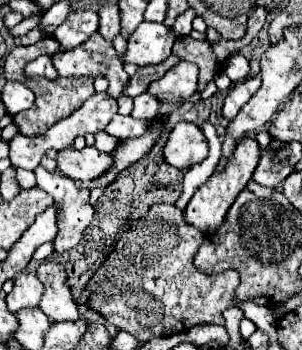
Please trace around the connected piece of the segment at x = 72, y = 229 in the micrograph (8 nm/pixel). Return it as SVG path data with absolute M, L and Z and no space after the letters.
M37 167L35 171L37 187L47 191L57 203L57 225L59 233L53 239L55 253L73 249L93 217L93 205L89 205L89 191L79 189L73 179L59 171L47 171Z

